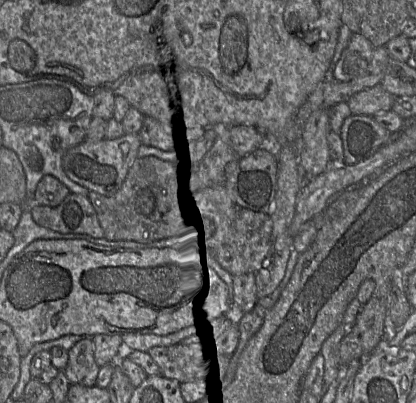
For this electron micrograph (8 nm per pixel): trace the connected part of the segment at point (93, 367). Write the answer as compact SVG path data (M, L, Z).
M83 337L68 350L68 363L63 370L70 384L96 386L99 366L94 359L92 338Z

